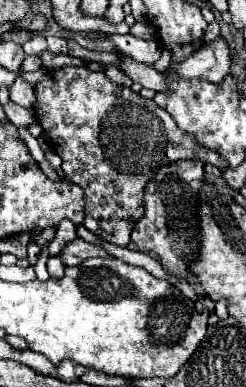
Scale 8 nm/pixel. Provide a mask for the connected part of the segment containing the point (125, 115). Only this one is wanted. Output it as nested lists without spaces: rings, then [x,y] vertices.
[[[85,66],[81,68],[57,68],[49,70],[41,82],[35,84],[35,104],[33,112],[37,122],[43,126],[49,136],[49,146],[63,160],[65,180],[75,182],[85,192],[85,222],[83,226],[111,244],[127,246],[131,240],[131,230],[143,214],[143,188],[153,178],[153,174],[171,162],[177,160],[201,160],[217,166],[221,172],[229,168],[225,158],[215,150],[201,146],[193,134],[181,132],[181,128],[171,120],[171,116],[159,108],[153,100],[145,100],[131,88],[123,88],[111,82],[103,72],[93,72]]]

